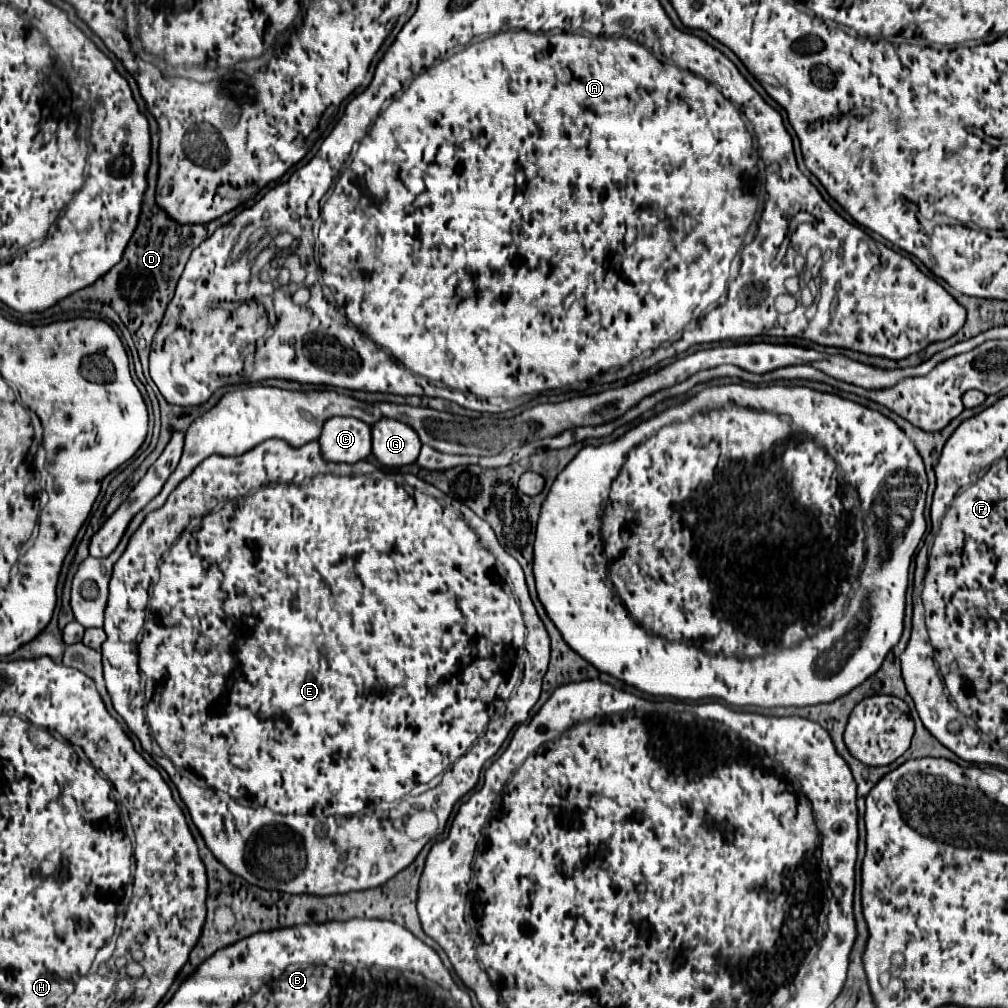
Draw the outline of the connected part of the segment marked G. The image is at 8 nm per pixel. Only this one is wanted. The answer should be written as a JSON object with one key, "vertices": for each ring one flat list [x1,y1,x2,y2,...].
{"vertices":[[380,419,372,425,372,453,384,467,412,465,420,453,420,439,414,429,396,419]]}

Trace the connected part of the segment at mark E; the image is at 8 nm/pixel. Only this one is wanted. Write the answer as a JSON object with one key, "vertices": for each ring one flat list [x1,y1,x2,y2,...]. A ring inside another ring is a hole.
{"vertices":[[268,439,268,441,262,441,260,445,256,445,254,449,246,451,240,457,220,457,220,455,206,457,192,471,192,475,186,477,172,491,172,495,168,497,168,501,164,503,164,507,158,509,158,511,154,511,154,513,148,513,146,519,144,519,144,523,140,525,140,529,132,535,126,551,122,553,122,559,118,559,118,563,114,565,114,575,110,579,110,603,106,607,106,621,104,621,104,631,106,631,108,639,102,643,102,663,104,663,106,689,110,693,110,699,112,699,112,705,116,709,116,713,126,721,126,725,130,727,130,731,140,739,142,749,146,749,148,753,152,753,152,745,156,741,160,745,162,753,174,763,176,771,180,773,180,779,178,781,174,779,172,783,176,785,182,801,186,803,186,807,188,807,188,811,192,815,192,821,198,827,198,831,202,833,206,845,210,847,210,851,214,853,214,857,222,865,228,867,228,871,234,871,236,875,240,875,248,883,260,885,262,889,276,889,276,891,286,891,286,893,292,893,292,895,298,895,298,893,308,893,308,895,338,895,338,893,364,891,364,889,372,889,372,887,384,885,390,877,394,877,404,867,408,867,416,859,416,855,422,851,422,847,426,845,426,839,410,839,406,835,406,831,417,831,417,828,421,825,421,820,429,821,429,814,432,814,432,805,434,803,436,805,436,817,438,817,438,821,440,821,440,825,444,829,454,803,460,797,464,797,468,791,472,791,474,785,478,783,478,777,480,777,480,771,482,771,484,763,490,757,496,755,496,751,502,747,502,743,508,737,508,733,512,731,512,727,518,725,518,723,524,723,528,719,530,709,534,707,534,703,540,697,540,687,542,687,542,677,540,675,546,673,546,671,522,671,522,667,520,667,520,655,526,649,526,653,528,653,528,667,534,667,534,663,530,663,530,651,534,651,534,647,538,647,538,639,542,639,542,667,546,667,546,629,544,629,542,619,536,613,536,607,534,607,530,595,528,595,528,586,526,581,524,581,522,567,518,565,518,561,507,551,492,551,492,555,496,557,494,559,490,555,490,551,486,551,486,547,482,547,482,541,478,537,478,527,482,527,478,523,478,519,482,518,474,513,474,523,468,525,468,521,466,521,466,511,468,509,470,508,464,505,462,501,450,499,448,495,444,495,436,487,420,481,414,475,384,473,384,471,372,467,368,461,360,461,356,465,328,463,328,461,322,459,318,441,308,443,308,445,300,447,300,449,294,449,294,447,290,447,288,443,284,443,280,439],[140,671,146,675,144,689,140,689],[518,679,520,679,520,695,512,695,514,687,518,685],[382,801,386,801,386,803,398,801,393,807,393,817,408,816,405,820,406,831,404,831,404,827,394,827,390,811,376,811,374,809]]}

